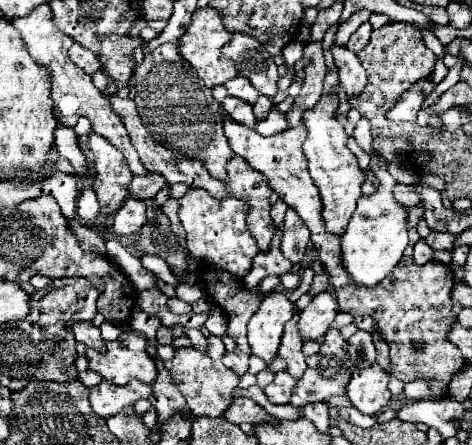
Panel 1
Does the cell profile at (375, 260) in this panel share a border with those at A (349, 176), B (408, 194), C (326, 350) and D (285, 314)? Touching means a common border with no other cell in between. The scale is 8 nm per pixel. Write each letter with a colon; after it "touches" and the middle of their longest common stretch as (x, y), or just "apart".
A: touches (352, 214)
B: touches (395, 197)
C: apart
D: apart

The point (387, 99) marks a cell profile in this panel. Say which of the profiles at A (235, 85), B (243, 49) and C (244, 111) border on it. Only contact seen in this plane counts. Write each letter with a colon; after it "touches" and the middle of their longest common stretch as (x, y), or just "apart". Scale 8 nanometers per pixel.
A: apart
B: apart
C: apart

